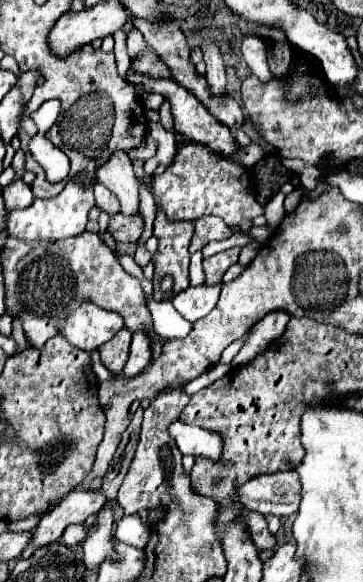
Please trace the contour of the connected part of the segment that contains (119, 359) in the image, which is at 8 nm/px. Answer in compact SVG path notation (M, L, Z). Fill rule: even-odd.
M124 327L122 331L118 331L118 335L114 335L114 339L110 339L108 343L104 343L104 345L100 347L102 363L104 363L104 367L106 367L112 375L120 375L120 373L122 373L124 363L128 361L130 339L132 339L132 333Z

